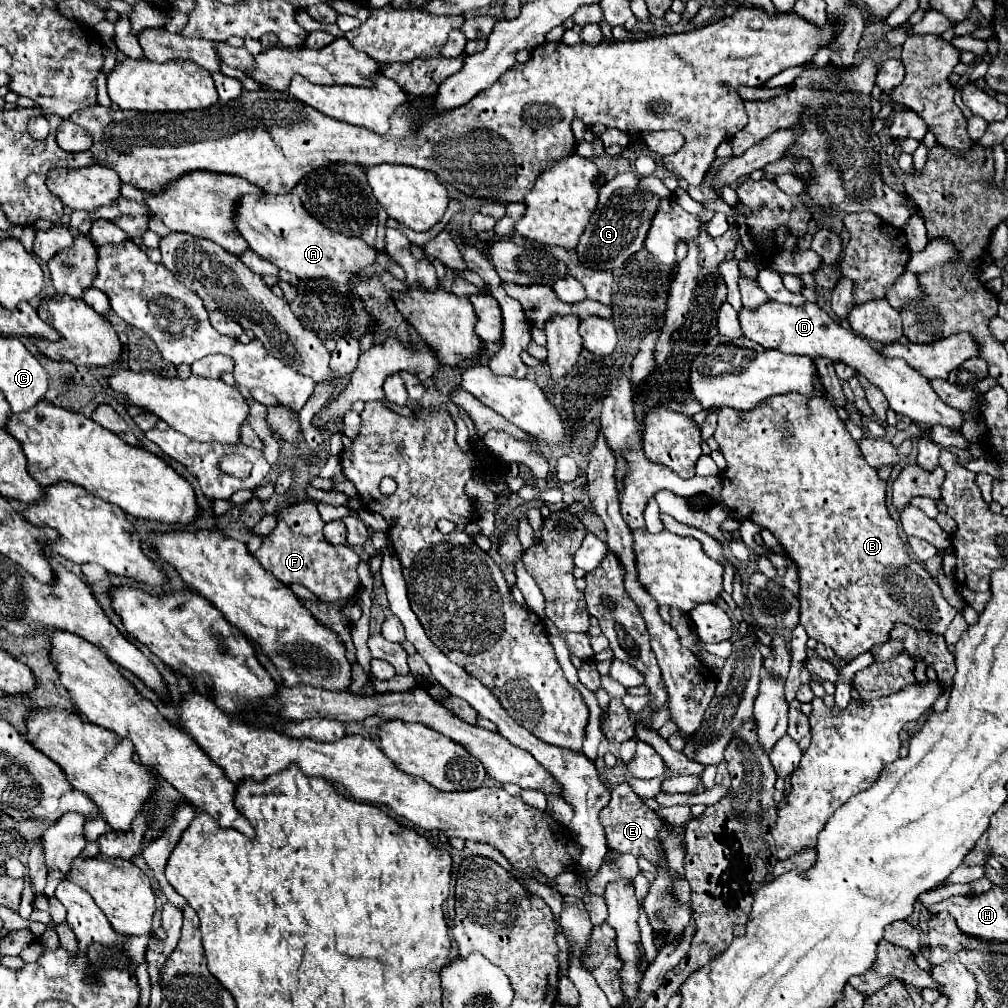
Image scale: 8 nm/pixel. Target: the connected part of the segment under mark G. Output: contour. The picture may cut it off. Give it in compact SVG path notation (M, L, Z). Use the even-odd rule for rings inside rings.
M618 173L614 179L600 187L598 207L588 223L588 267L592 269L614 269L622 267L636 251L640 251L646 233L650 229L652 215L656 213L660 197L644 193L638 187L634 173Z

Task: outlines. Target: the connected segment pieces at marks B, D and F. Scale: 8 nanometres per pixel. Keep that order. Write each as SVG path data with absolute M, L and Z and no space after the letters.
M788 393L788 395L770 397L764 403L756 405L752 411L736 411L736 409L730 409L730 407L722 407L714 439L722 447L722 453L724 453L724 459L726 459L726 469L722 471L722 475L718 475L720 485L722 485L720 499L712 499L710 495L704 497L702 511L710 511L714 505L724 505L730 511L736 511L740 517L750 519L756 525L762 525L764 529L768 529L778 539L778 543L784 549L784 555L798 567L798 575L800 575L800 625L806 629L808 637L814 637L816 641L832 647L834 653L842 661L852 661L856 655L866 653L866 651L870 651L872 647L876 647L880 643L886 643L890 639L890 631L894 629L896 623L904 623L908 627L914 627L916 631L928 631L928 633L944 635L944 631L948 629L948 625L952 623L954 615L956 615L956 609L946 603L938 583L924 569L924 565L916 563L910 557L908 545L900 539L898 525L896 525L896 521L890 517L890 513L886 509L886 501L884 501L886 483L880 479L878 469L870 467L864 461L864 457L862 457L860 449L858 449L858 443L846 431L846 427L840 421L832 401L824 399L820 393L814 399L808 399L808 397L800 395L800 393Z
M768 301L758 307L758 311L742 309L740 325L744 337L748 337L754 343L760 343L768 349L778 349L784 353L794 355L808 355L812 359L816 357L828 357L832 361L844 361L858 373L862 373L870 383L874 383L888 399L890 407L898 415L906 415L912 421L928 423L928 425L944 425L948 429L960 431L964 423L964 413L960 409L952 409L946 403L938 399L938 395L932 391L932 385L926 377L916 373L904 359L884 359L866 339L854 335L852 331L838 325L826 311L820 307L806 303L802 307L794 305L782 305L776 301Z
M314 501L286 505L278 511L274 531L264 539L262 547L254 553L260 565L270 571L278 581L292 585L300 583L310 589L320 601L352 601L360 589L356 573L360 557L350 545L332 545L322 535L324 521Z

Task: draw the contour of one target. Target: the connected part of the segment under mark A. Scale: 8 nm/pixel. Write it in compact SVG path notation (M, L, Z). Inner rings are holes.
M292 193L244 195L238 205L240 211L236 213L236 225L250 249L298 279L330 279L336 283L348 283L352 275L372 265L376 259L376 251L362 239L340 235L322 223L316 223Z

